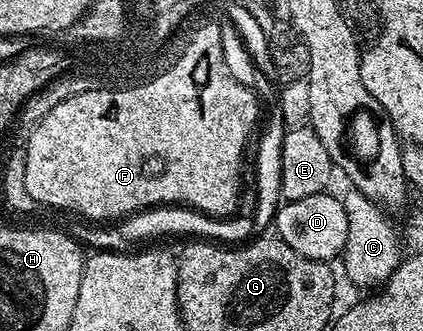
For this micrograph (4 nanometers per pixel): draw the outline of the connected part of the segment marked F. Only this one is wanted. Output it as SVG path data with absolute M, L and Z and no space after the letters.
M206 23L203 24L203 27L205 28L205 36L197 39L197 44L196 46L192 46L189 56L183 58L183 62L179 62L179 66L175 66L175 70L171 70L171 74L167 74L167 78L159 78L159 82L155 82L155 86L143 86L143 90L127 90L127 94L82 94L80 96L69 96L67 100L62 100L61 104L58 104L37 123L25 143L25 149L27 151L27 159L25 160L25 188L29 190L30 196L33 196L34 200L37 200L44 207L60 206L63 210L76 210L77 213L84 214L87 218L113 218L112 220L119 220L124 216L132 215L150 207L166 207L168 204L178 204L180 207L188 207L194 211L200 211L205 215L210 215L213 219L226 219L228 216L234 215L239 210L237 209L239 206L239 169L245 163L245 156L239 153L239 146L243 146L243 141L247 139L247 126L251 126L253 119L255 119L255 102L251 102L251 98L255 93L249 88L245 88L243 84L239 84L236 77L229 72L221 48L221 32Z

